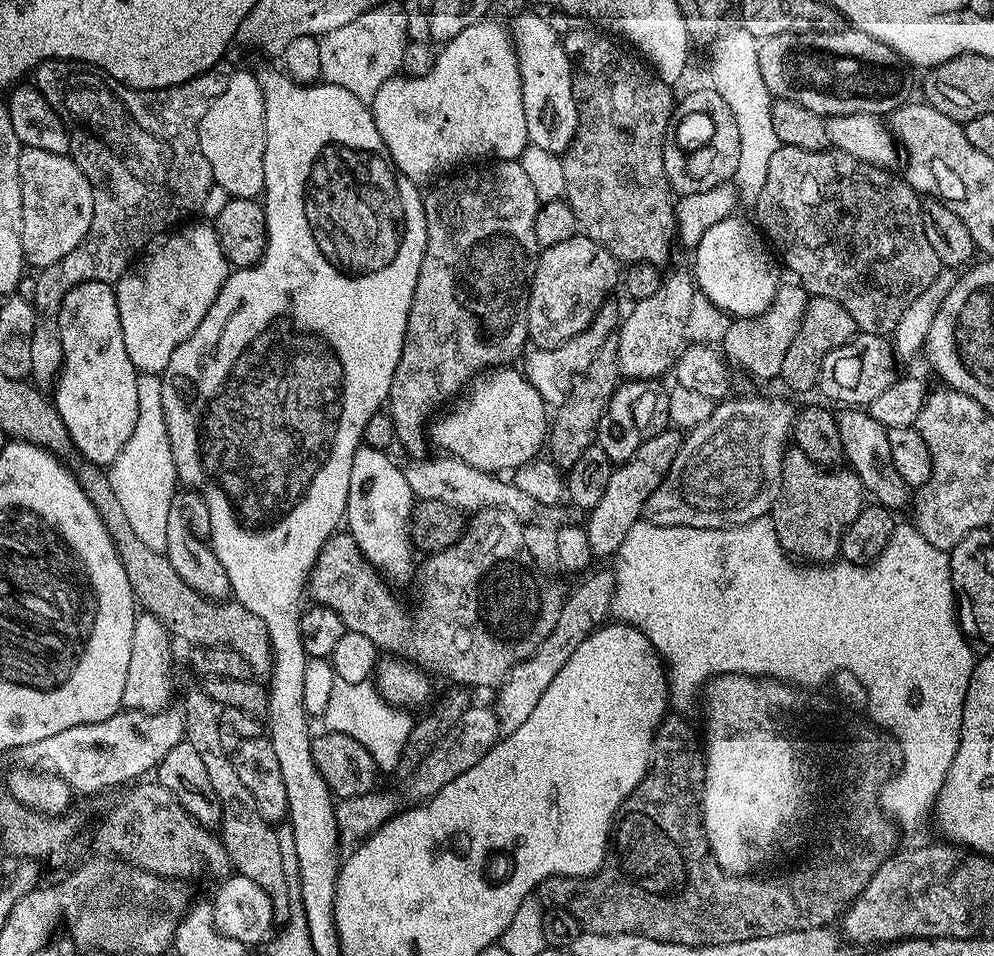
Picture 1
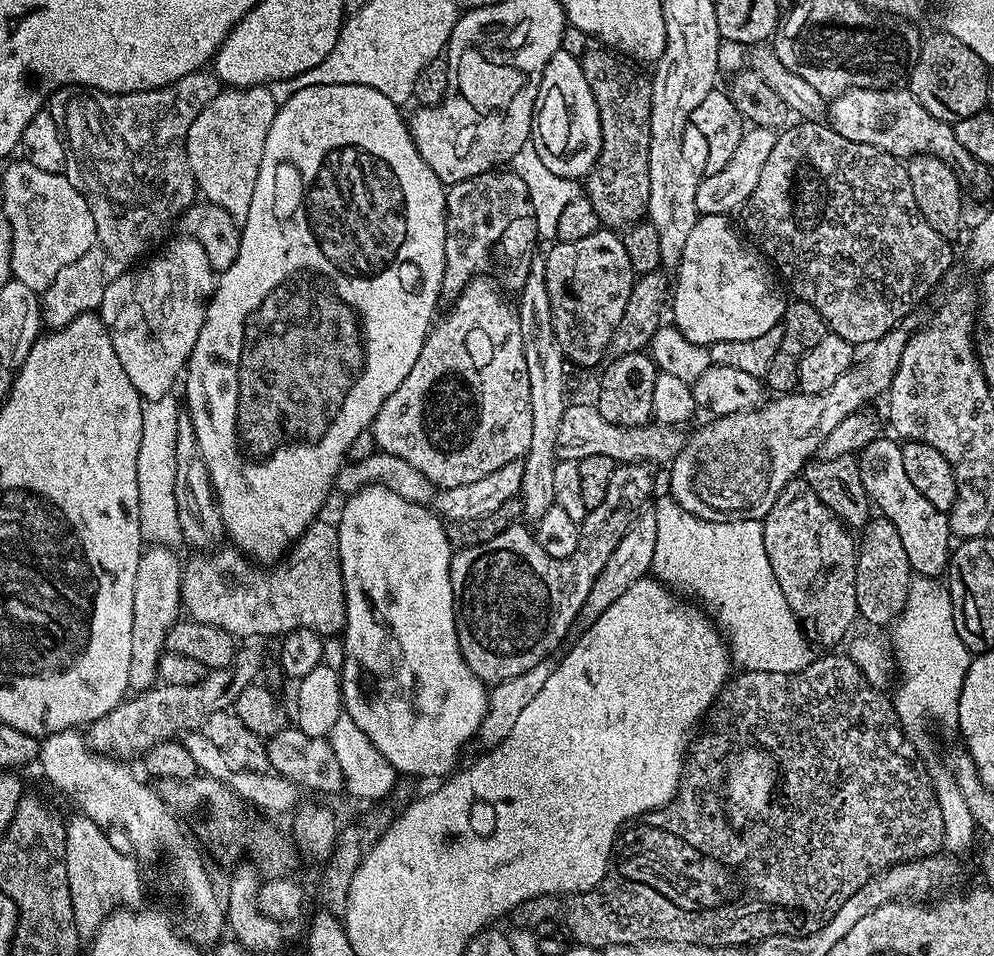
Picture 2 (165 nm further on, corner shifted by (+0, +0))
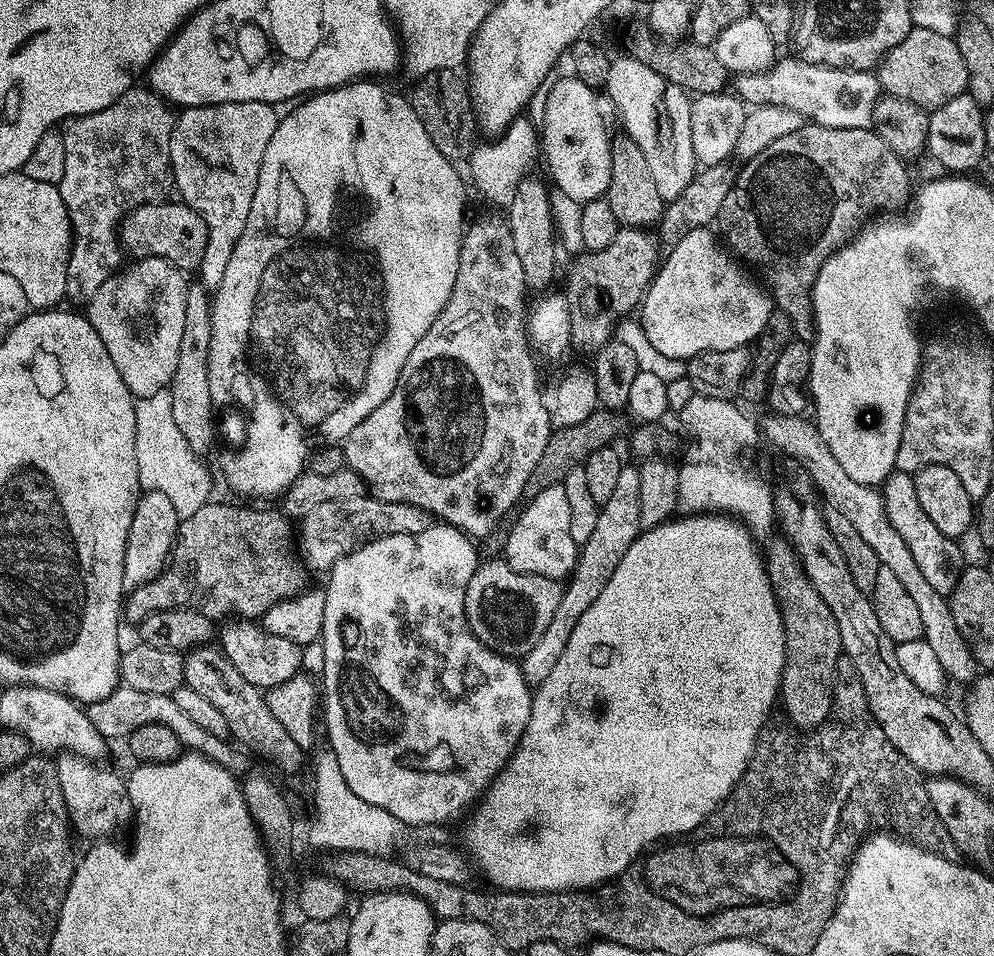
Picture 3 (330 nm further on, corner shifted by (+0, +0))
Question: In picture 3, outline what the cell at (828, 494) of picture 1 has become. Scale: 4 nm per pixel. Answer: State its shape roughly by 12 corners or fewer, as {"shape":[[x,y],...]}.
{"shape":[[796,551],[766,567],[786,633],[779,703],[787,723],[827,720],[842,649],[834,614]]}

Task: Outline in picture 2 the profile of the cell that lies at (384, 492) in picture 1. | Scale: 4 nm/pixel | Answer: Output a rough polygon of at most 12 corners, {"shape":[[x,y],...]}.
{"shape":[[381,484],[336,524],[343,711],[444,778],[489,689],[445,521]]}

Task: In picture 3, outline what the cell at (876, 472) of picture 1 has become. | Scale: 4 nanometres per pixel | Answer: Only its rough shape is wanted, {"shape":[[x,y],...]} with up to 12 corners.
{"shape":[[914,475],[882,485],[886,518],[926,582],[946,598],[966,567],[953,537],[930,522]]}

